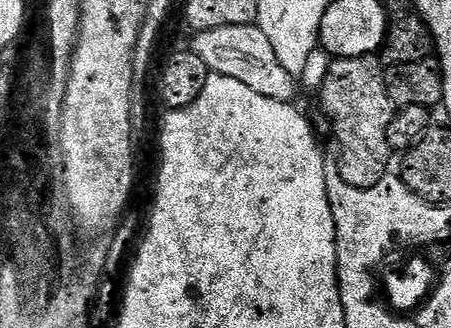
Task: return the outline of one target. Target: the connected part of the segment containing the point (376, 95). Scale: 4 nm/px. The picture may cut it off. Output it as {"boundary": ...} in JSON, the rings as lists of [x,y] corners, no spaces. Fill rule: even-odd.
{"boundary":[[[379,55],[333,59],[325,82],[318,91],[320,104],[334,123],[334,134],[340,148],[338,166],[346,170],[350,182],[372,188],[372,183],[389,173],[392,151],[387,140],[387,130],[398,108],[387,94],[385,63]]]}

